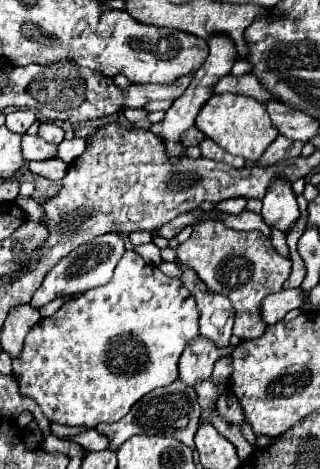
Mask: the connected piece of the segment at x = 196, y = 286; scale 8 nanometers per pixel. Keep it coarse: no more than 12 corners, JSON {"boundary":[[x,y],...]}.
{"boundary":[[184,268],[200,310],[200,334],[218,348],[232,336],[234,308]]}

